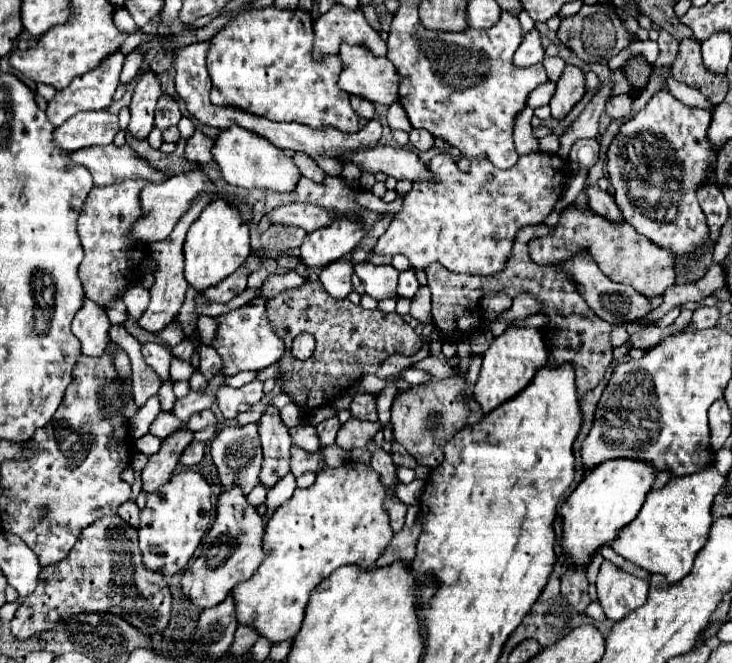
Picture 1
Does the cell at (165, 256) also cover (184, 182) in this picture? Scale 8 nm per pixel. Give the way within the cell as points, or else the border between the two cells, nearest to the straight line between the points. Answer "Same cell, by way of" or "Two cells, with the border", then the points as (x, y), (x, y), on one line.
Two cells, with the border (147, 247), (157, 241), (164, 241), (169, 238), (179, 219), (188, 212), (191, 203), (196, 200), (200, 192), (215, 193)

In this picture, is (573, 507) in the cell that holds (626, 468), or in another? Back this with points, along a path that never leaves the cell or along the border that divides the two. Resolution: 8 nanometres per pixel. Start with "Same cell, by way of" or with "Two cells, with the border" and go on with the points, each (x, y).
Same cell, by way of (587, 501)

